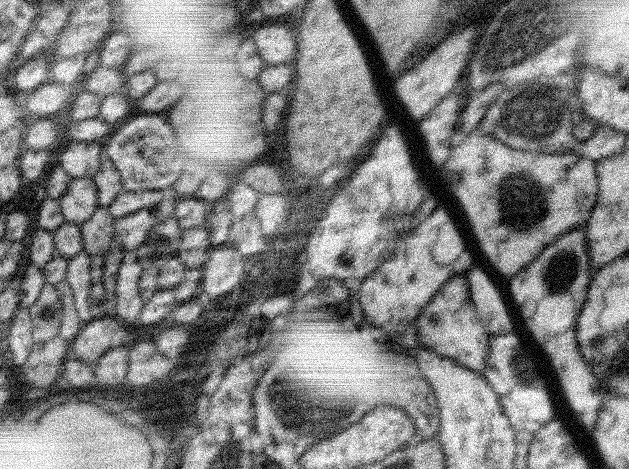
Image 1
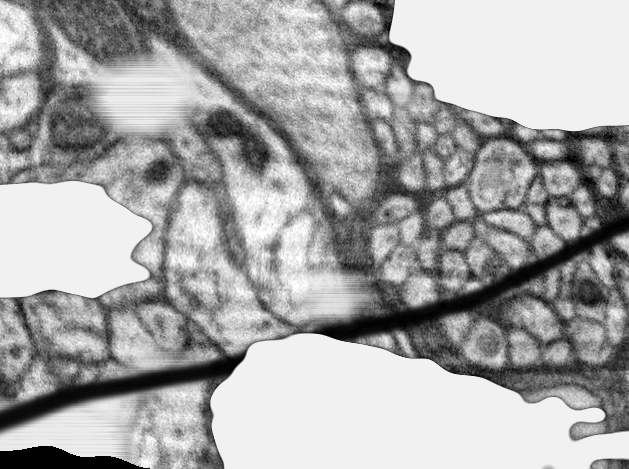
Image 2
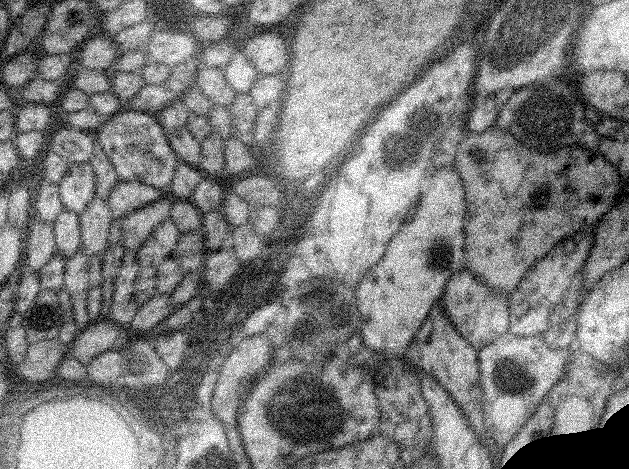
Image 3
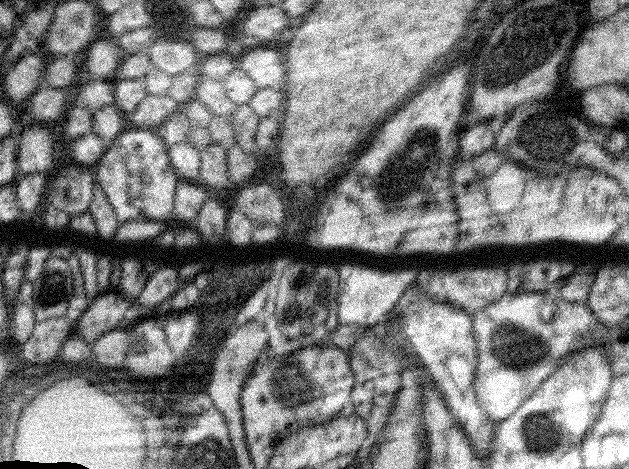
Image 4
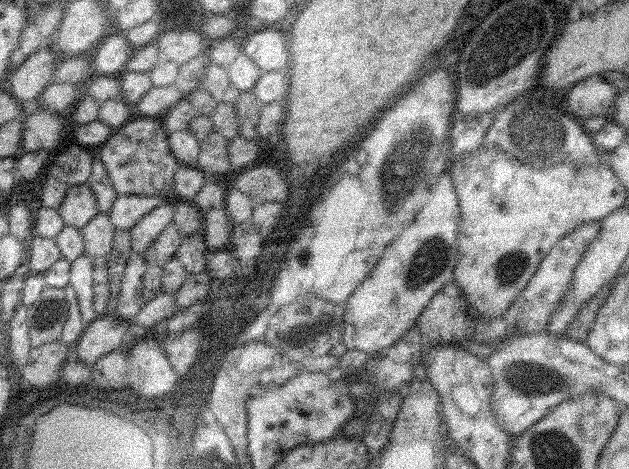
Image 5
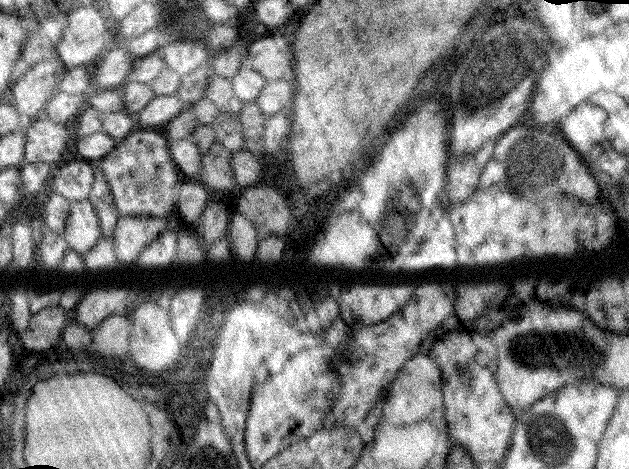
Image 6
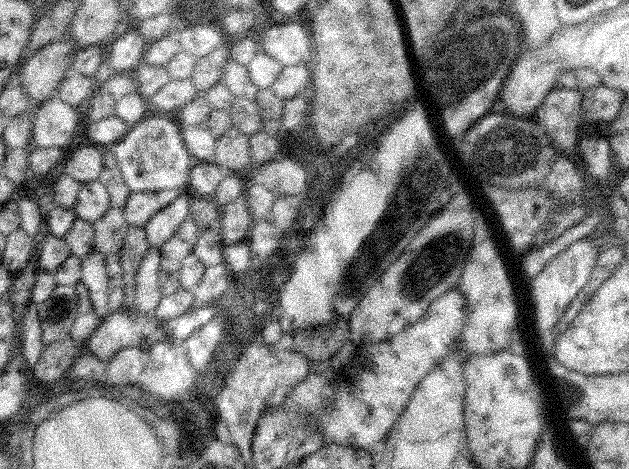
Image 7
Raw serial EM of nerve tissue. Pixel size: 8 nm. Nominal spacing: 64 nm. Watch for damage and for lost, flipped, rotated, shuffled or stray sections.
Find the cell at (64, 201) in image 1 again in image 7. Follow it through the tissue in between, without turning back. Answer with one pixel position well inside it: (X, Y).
(94, 201)

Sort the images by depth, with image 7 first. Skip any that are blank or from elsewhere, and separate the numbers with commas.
7, 6, 5, 4, 3, 2, 1

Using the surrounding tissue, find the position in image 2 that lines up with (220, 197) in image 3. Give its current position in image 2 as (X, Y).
(425, 215)

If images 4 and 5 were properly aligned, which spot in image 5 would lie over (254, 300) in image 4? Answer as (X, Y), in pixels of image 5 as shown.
(254, 322)

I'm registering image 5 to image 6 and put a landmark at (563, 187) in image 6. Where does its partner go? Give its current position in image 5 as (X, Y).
(562, 162)

